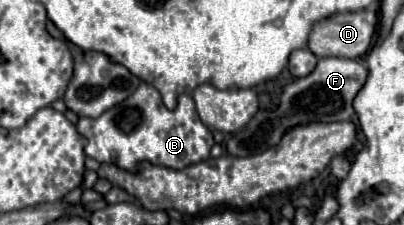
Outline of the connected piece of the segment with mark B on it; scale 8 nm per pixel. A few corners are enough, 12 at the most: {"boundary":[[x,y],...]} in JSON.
{"boundary":[[141,82],[115,108],[81,116],[85,154],[135,170],[183,170],[215,144],[195,102],[167,110]]}

